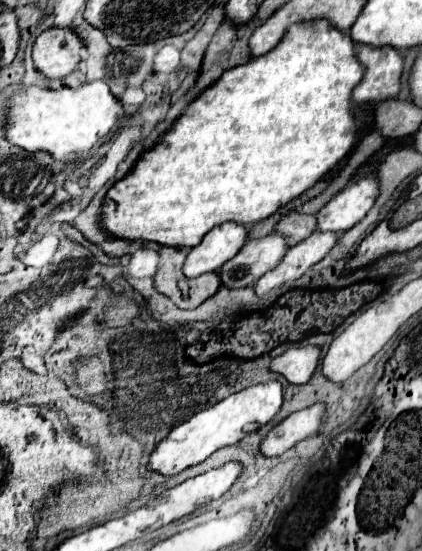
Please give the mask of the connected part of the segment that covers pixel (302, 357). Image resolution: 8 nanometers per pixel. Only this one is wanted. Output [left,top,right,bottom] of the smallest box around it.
[270,347,320,385]

